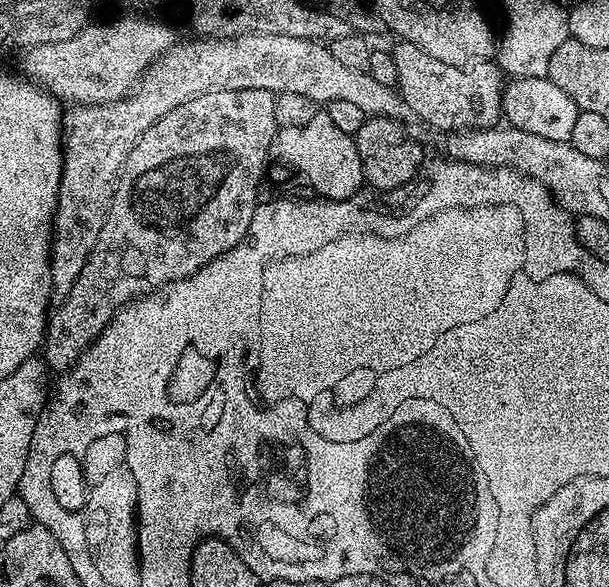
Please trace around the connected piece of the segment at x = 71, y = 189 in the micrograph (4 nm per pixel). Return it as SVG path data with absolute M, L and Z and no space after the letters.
M246 33L243 35L220 35L205 36L200 41L192 41L189 45L183 43L177 44L175 47L168 49L161 57L157 57L156 61L150 68L144 72L144 76L140 78L140 84L135 90L118 101L111 101L105 105L85 105L83 107L73 108L73 113L63 118L62 121L62 144L64 146L64 166L62 167L62 179L60 180L60 190L58 191L58 199L56 200L56 215L52 219L52 300L59 303L66 299L66 295L70 295L70 287L74 287L74 279L78 279L82 267L86 267L86 259L90 255L90 251L94 247L94 243L98 243L98 235L102 235L102 223L106 223L106 215L112 206L114 199L114 191L116 184L120 178L120 173L124 169L126 159L130 155L130 151L134 151L134 147L138 143L138 139L142 139L142 135L146 135L146 131L150 131L150 127L154 123L158 123L158 119L162 119L162 115L170 115L170 111L174 111L174 107L182 107L182 103L186 103L190 99L194 99L198 95L206 95L210 91L242 91L243 89L265 89L271 93L280 94L282 92L293 92L295 94L306 95L307 98L317 103L327 103L334 99L347 99L349 103L354 103L366 115L374 117L387 117L395 119L395 117L405 116L406 106L404 100L400 98L399 92L393 87L382 87L382 83L378 83L378 79L374 79L367 71L363 69L355 69L354 67L346 67L332 53L331 48L327 44L319 41L311 41L310 39L296 39L294 35L262 35L261 33Z

